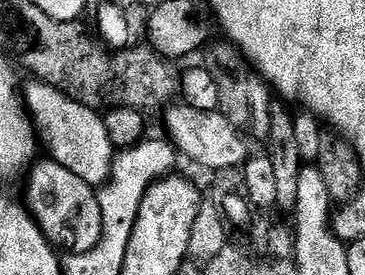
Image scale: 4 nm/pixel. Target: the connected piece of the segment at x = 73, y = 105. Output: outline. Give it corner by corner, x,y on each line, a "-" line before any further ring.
39,80
29,83
28,87
23,87
22,97
43,149
45,146
52,153
49,154
51,161
62,164
62,168
70,168
74,176
86,180
86,184
93,188
103,186
112,176
114,157
114,147
110,144
110,136
106,136
103,117
89,106
70,100
50,84

